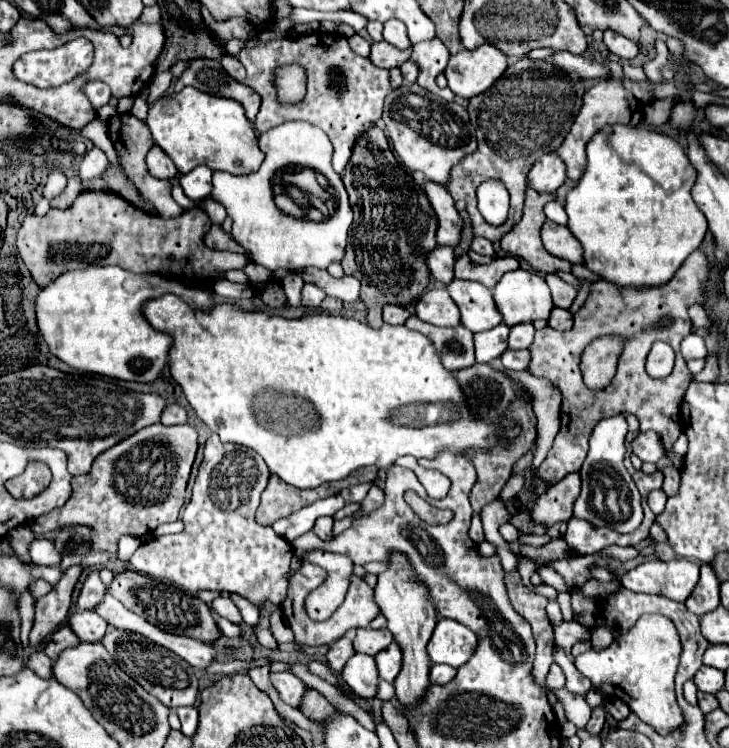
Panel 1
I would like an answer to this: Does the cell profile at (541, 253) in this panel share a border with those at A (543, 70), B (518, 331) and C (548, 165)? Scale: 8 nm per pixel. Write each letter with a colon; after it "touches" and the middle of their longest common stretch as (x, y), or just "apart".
A: touches (521, 214)
B: apart
C: touches (540, 191)

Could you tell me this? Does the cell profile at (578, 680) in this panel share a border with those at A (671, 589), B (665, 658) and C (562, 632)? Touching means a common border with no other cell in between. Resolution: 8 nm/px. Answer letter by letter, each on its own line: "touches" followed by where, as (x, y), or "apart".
A: apart
B: touches (583, 674)
C: touches (565, 652)

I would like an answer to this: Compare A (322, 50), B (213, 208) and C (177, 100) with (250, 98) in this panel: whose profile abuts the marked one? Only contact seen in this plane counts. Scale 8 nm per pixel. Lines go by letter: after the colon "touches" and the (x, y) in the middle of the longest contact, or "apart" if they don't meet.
A: touches (260, 98)
B: apart
C: touches (219, 95)

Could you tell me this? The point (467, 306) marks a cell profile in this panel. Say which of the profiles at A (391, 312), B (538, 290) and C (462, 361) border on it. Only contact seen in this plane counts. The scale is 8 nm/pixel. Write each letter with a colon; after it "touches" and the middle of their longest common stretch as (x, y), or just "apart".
A: apart
B: touches (497, 306)
C: touches (467, 328)

